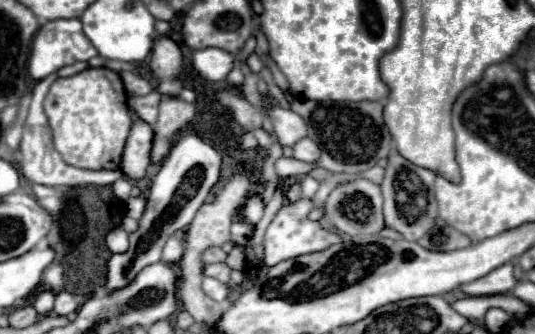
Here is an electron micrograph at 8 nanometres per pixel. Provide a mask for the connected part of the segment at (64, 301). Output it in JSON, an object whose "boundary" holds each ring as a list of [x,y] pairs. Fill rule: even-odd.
{"boundary":[[[60,291],[58,295],[56,295],[56,303],[54,303],[54,313],[56,315],[68,315],[68,313],[72,313],[72,311],[78,311],[78,301],[76,301],[76,297],[72,295],[72,293],[68,293],[68,291]]]}

